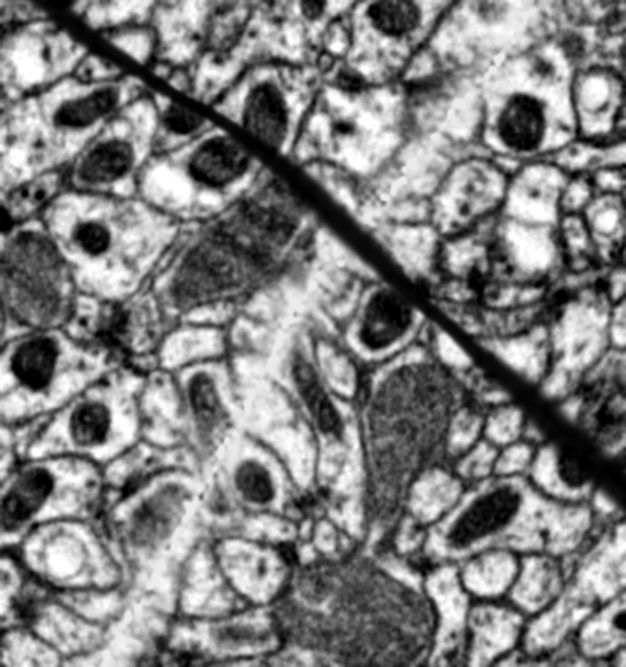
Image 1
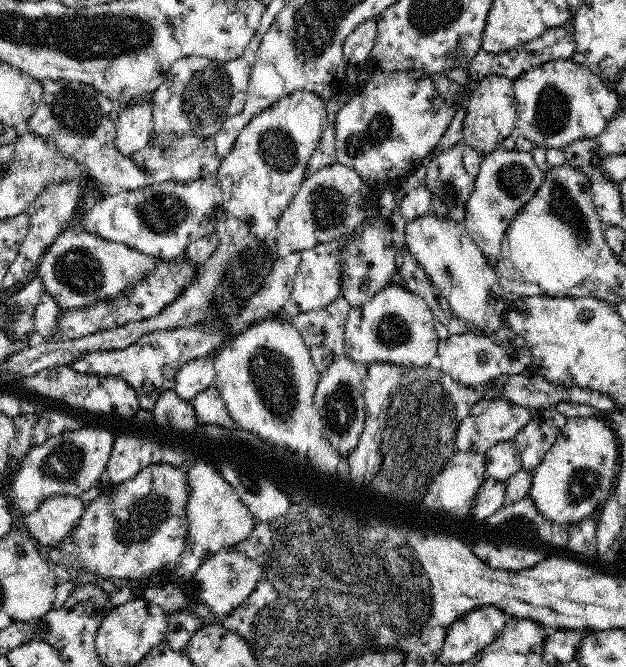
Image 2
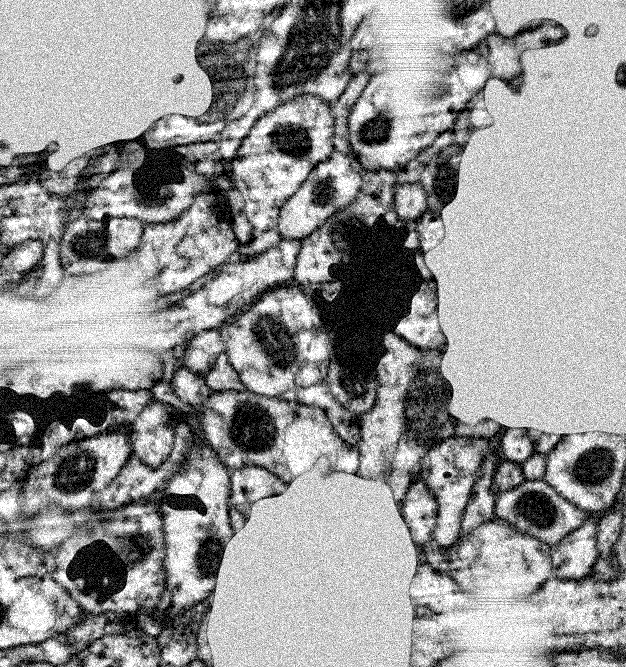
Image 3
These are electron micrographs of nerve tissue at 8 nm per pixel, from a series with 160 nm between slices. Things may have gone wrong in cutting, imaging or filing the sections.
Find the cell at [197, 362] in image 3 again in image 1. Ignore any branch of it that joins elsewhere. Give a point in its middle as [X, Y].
[219, 312]

